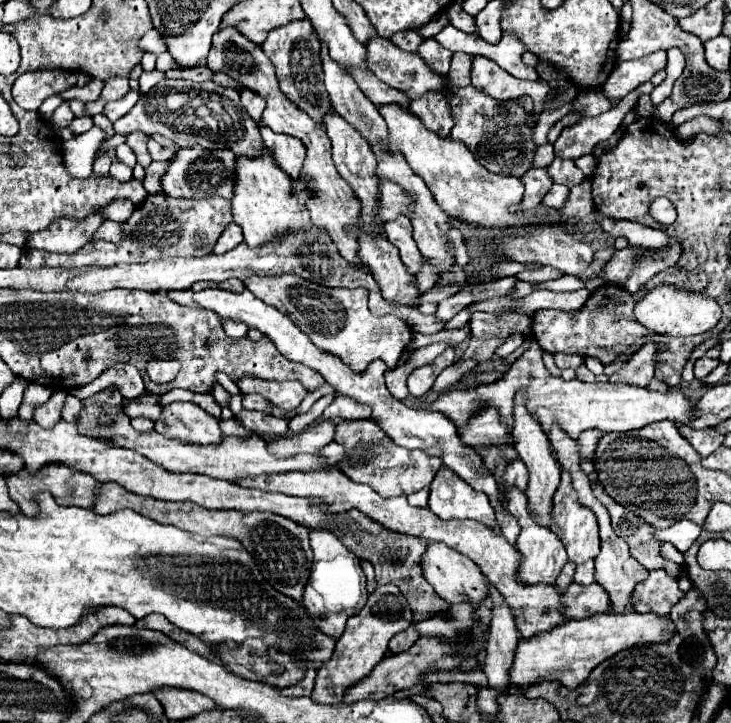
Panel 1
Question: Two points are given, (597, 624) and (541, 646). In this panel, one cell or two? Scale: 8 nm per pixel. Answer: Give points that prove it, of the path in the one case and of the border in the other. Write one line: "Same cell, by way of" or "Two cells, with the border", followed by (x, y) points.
Same cell, by way of (569, 629)

